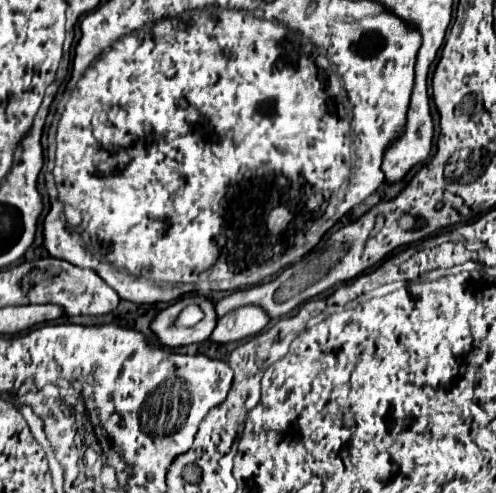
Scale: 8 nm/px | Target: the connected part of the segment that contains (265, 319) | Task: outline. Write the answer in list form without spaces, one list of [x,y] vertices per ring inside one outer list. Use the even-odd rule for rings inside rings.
[[[248,304],[248,306],[242,306],[238,310],[222,316],[210,338],[214,342],[244,340],[248,336],[262,332],[268,326],[268,322],[270,322],[270,316],[266,314],[264,308]]]

